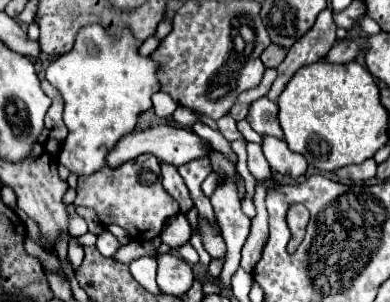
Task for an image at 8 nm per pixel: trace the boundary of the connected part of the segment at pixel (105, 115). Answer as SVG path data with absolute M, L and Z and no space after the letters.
M90 23L78 31L76 43L72 51L60 55L56 61L52 61L46 69L46 79L60 89L66 105L64 105L64 123L68 127L66 143L60 151L60 163L76 175L92 175L100 171L106 165L106 155L114 149L114 145L124 137L126 133L134 131L140 113L152 107L152 95L160 91L160 79L158 69L160 65L152 61L152 57L144 57L138 53L138 47L142 41L138 41L130 29L124 29L120 37L112 37L104 25Z

